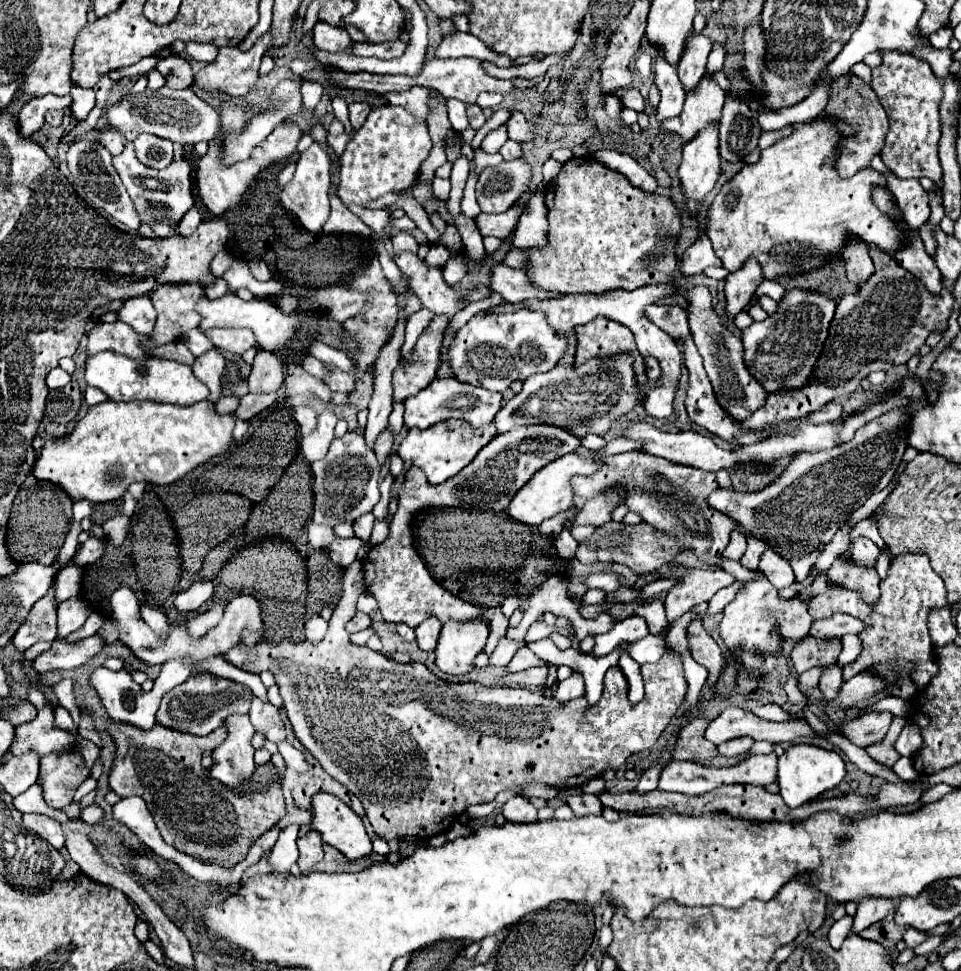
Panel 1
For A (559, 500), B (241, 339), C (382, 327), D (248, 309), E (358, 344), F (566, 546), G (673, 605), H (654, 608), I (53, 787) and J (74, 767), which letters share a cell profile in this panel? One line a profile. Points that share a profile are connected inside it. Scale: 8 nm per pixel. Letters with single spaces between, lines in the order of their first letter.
A
B
C E
D
F
G
H
I J

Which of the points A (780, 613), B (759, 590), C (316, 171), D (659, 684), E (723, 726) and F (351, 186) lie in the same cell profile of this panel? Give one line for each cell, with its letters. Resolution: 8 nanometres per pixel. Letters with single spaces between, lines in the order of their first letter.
A B
C
D
E
F

